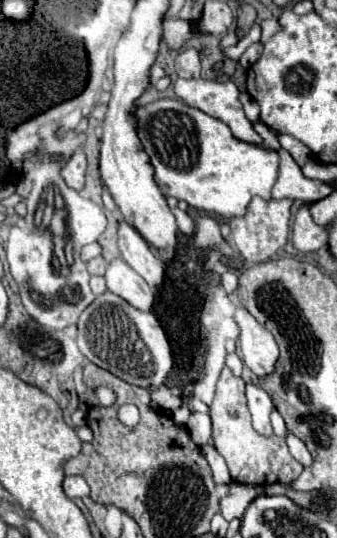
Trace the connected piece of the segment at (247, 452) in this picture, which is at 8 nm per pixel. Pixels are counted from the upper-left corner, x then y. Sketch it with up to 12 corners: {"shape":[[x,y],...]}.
{"shape":[[221,372],[209,416],[235,482],[289,486],[303,466],[251,426],[245,382]]}

